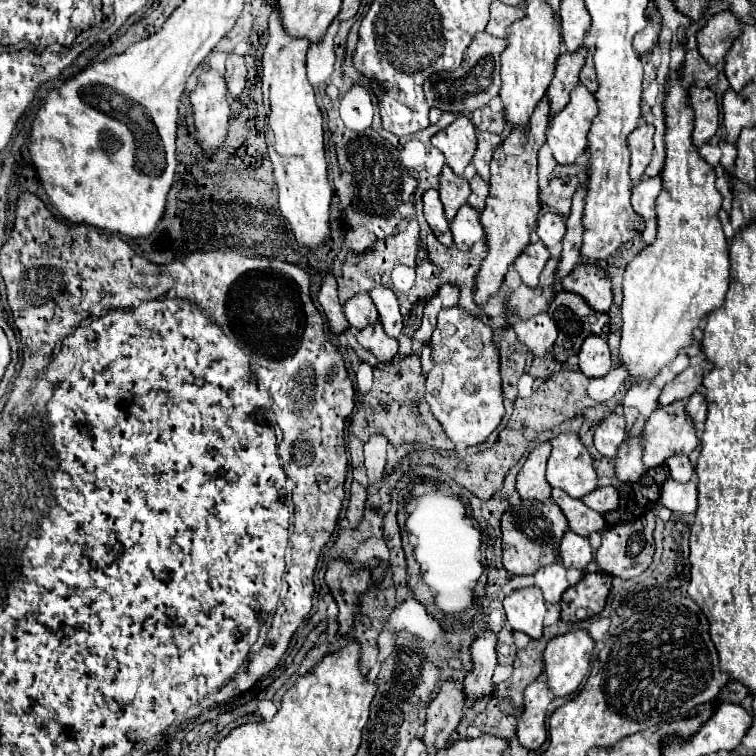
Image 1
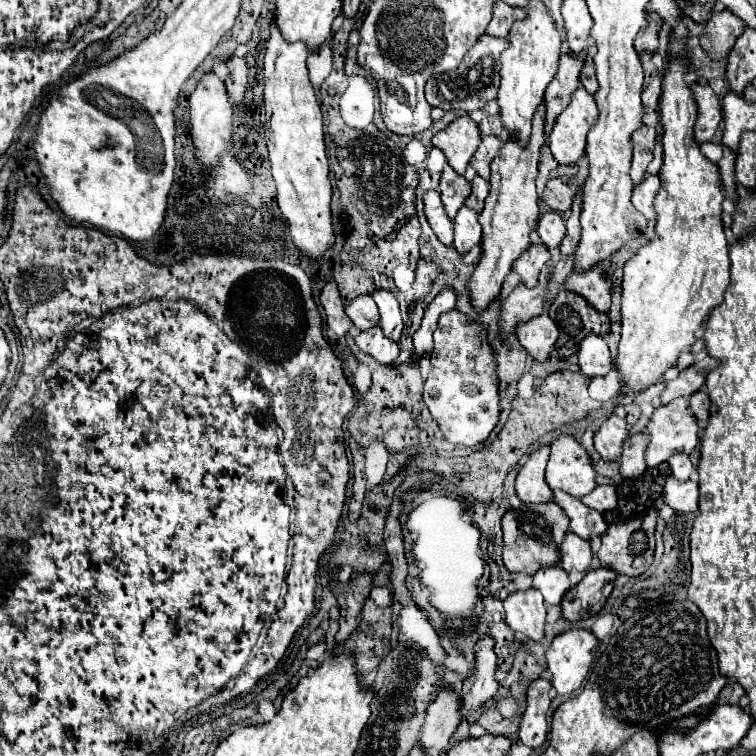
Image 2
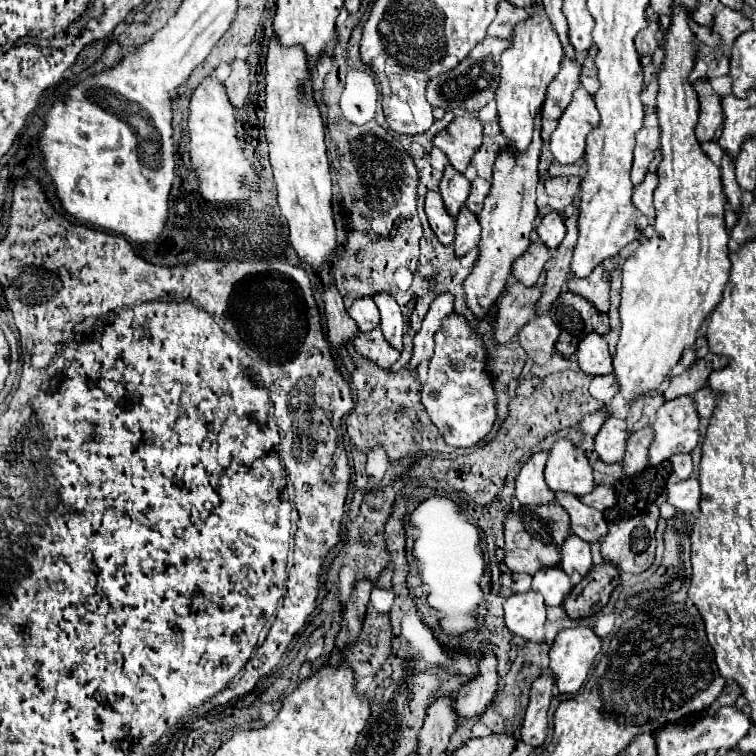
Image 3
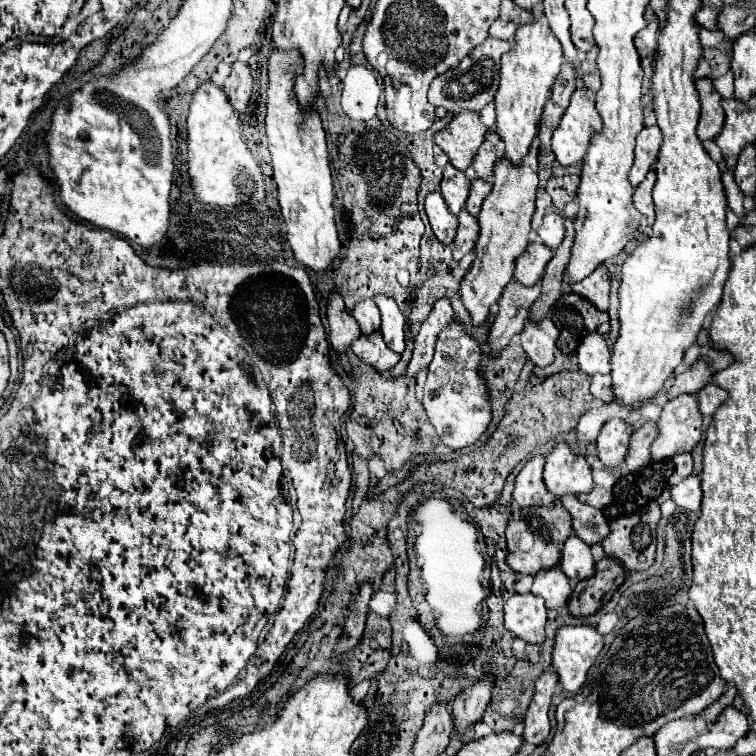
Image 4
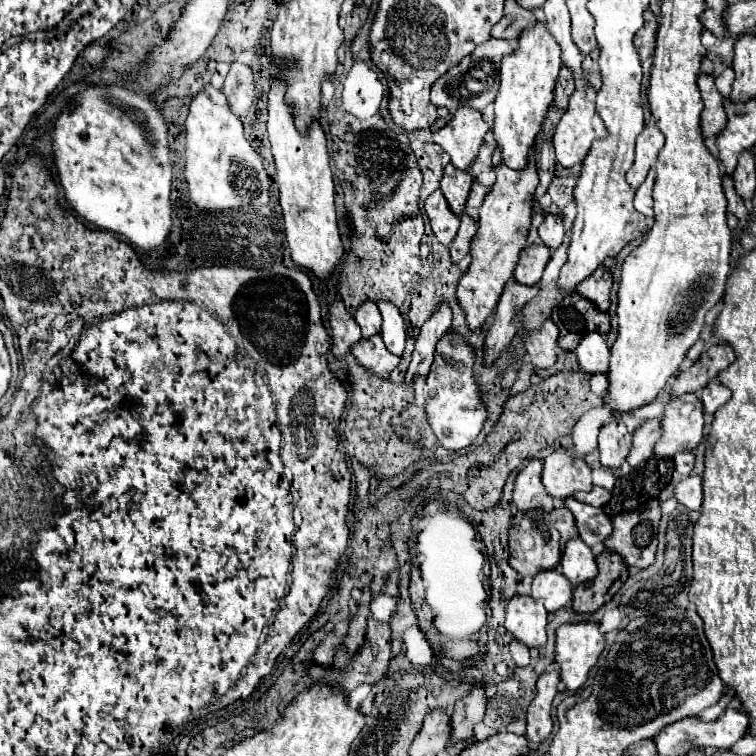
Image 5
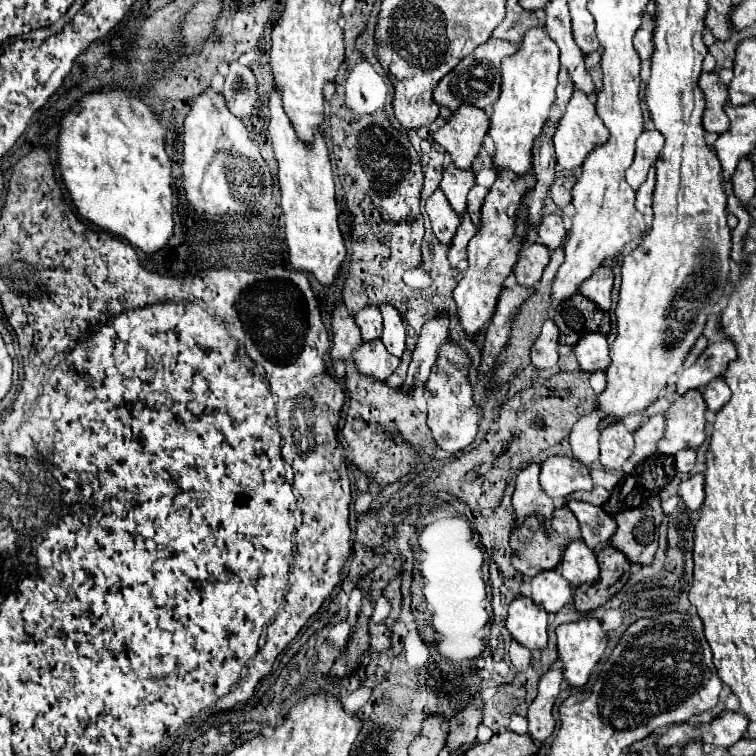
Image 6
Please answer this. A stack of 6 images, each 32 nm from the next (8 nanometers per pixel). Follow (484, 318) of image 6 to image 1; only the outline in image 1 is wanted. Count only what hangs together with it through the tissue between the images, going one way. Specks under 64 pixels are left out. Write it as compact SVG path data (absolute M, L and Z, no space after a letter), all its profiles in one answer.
M544 96L544 100L540 100L540 104L536 106L536 112L532 114L532 120L528 124L528 136L512 128L508 138L494 152L494 158L490 164L490 170L492 170L490 194L486 198L486 208L482 210L482 216L480 216L486 238L488 238L488 256L484 258L482 268L476 276L476 302L478 304L484 304L494 292L498 292L510 264L528 246L530 242L528 234L536 228L536 220L540 212L536 154L546 142L548 118L550 118L550 104L548 104L548 96Z

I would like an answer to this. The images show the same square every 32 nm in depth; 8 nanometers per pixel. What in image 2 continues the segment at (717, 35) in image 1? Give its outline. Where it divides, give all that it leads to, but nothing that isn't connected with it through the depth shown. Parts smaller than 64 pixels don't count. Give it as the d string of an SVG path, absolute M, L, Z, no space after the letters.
M728 8L716 10L712 20L708 20L708 26L704 26L704 32L698 36L700 46L712 60L722 60L728 56L732 44L744 32L744 28L744 20L734 16Z

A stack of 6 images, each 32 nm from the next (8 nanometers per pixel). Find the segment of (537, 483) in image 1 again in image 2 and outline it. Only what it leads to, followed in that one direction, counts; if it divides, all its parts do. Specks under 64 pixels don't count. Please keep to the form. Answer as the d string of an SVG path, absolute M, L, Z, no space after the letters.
M542 446L530 454L526 464L516 476L516 494L522 502L548 502L552 500L552 490L544 480L546 462L550 456L550 446Z

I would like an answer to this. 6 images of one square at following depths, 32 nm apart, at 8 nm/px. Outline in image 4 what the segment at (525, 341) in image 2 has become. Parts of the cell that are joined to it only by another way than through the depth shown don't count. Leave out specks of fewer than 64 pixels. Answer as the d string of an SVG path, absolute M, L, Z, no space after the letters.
M546 316L542 322L538 324L528 324L524 326L524 330L520 332L520 344L524 348L524 352L528 354L528 358L544 368L548 364L552 364L554 360L554 352L556 352L556 340L558 340L558 328L554 326L554 322Z

